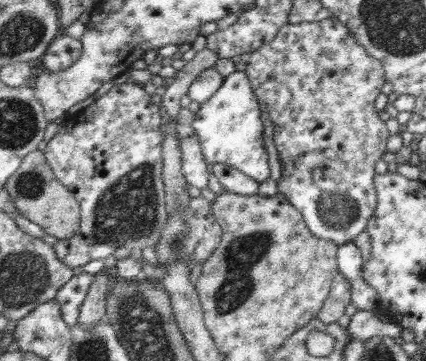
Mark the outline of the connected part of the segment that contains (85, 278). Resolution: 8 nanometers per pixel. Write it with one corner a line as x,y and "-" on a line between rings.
83,271
79,275
73,275
67,284
64,284
57,292
56,301
61,309
61,316
67,325
72,327
77,323
79,312
89,287
93,285
94,275

